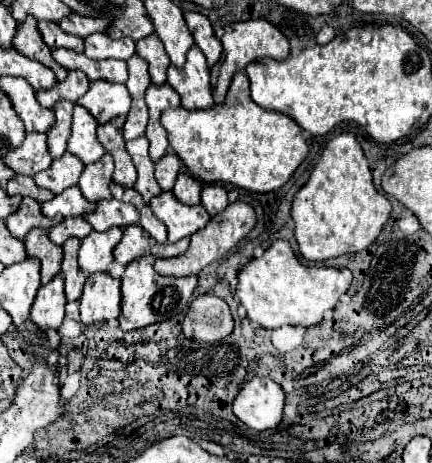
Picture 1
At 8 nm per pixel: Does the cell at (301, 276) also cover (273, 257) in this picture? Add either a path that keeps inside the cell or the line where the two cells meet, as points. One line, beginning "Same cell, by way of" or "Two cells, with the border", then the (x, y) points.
Same cell, by way of (287, 267)

